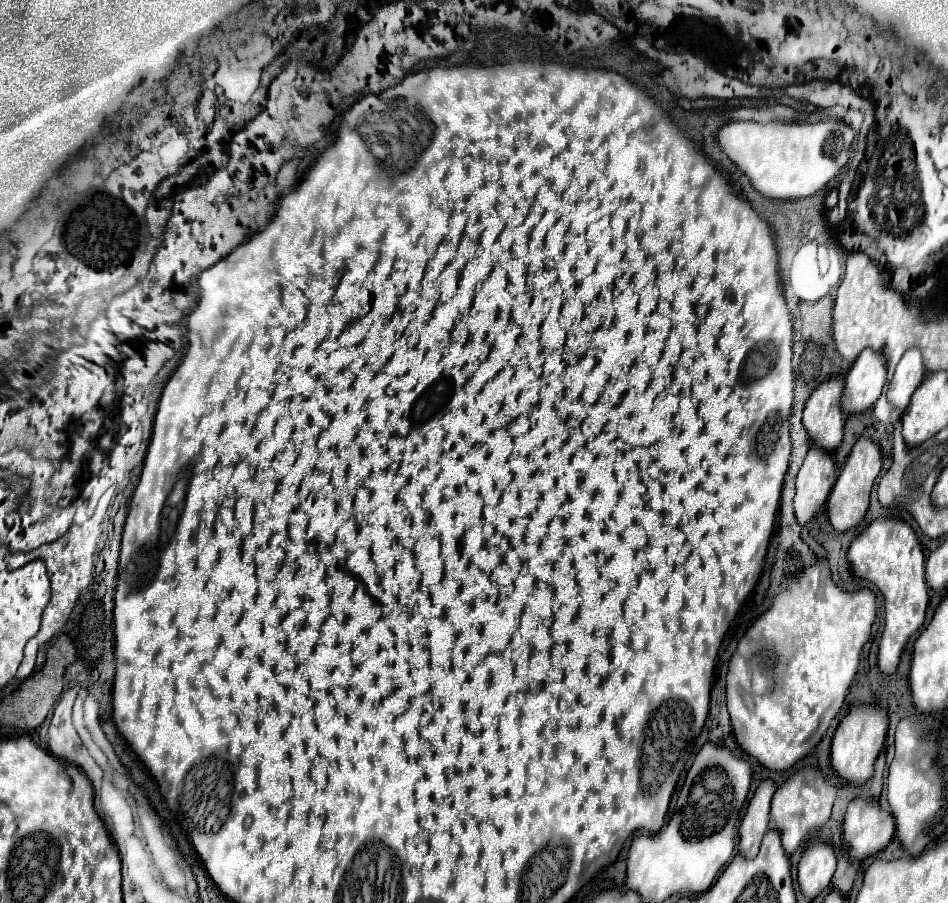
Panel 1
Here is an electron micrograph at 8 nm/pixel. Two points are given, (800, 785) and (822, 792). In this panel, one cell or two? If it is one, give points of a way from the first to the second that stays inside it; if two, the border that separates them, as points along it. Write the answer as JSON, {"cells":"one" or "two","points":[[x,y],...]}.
{"cells":"one","points":[[813,784]]}

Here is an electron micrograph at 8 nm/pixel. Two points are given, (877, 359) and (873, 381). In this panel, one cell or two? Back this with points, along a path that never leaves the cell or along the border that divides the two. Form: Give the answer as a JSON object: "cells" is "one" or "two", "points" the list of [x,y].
{"cells":"one","points":[[872,370]]}

